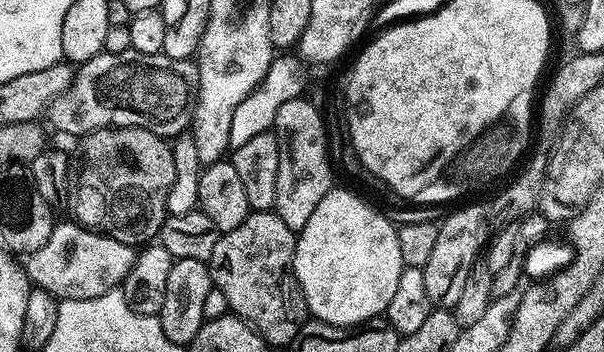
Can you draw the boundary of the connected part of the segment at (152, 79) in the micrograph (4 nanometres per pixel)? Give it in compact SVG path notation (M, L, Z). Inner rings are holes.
M132 48L123 53L103 51L77 66L74 81L68 91L50 105L48 118L60 132L67 133L73 139L81 139L93 129L108 129L119 125L147 129L161 137L173 139L189 130L194 104L198 102L199 87L198 66L193 60L172 59L163 52L144 55Z

